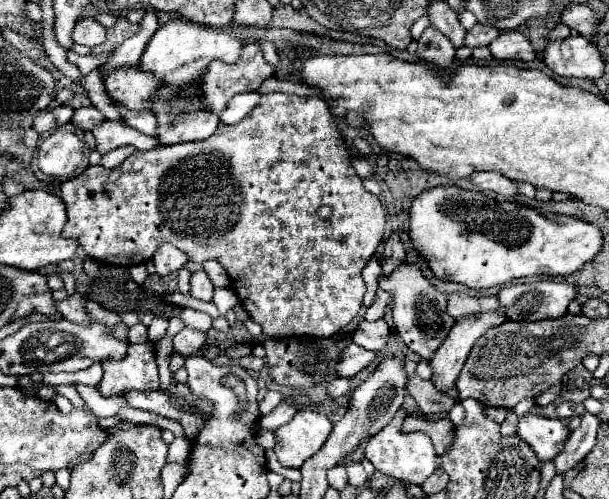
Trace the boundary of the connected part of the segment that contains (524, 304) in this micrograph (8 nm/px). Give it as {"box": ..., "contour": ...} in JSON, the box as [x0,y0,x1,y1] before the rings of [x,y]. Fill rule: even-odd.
{"box":[497,280,579,320],"contour":[[[533,280],[503,288],[497,298],[499,304],[505,304],[509,308],[509,320],[545,320],[565,316],[569,304],[577,298],[577,292],[579,286],[569,280]]]}

